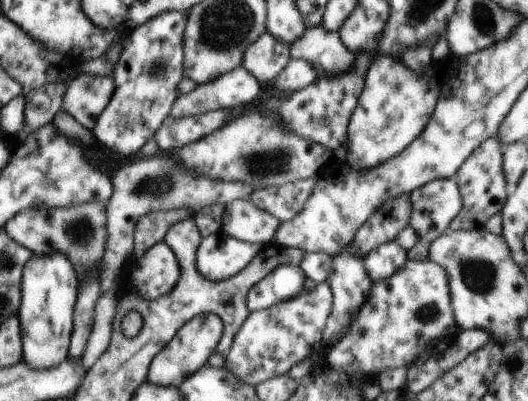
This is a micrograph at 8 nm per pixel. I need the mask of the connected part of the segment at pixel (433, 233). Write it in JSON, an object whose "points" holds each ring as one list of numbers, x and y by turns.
{"points":[[455,178,434,179,428,183,414,189,409,194,410,203,412,203,413,213,410,213,408,226,413,227,418,234,418,243,412,249,408,250,410,260,420,261,428,260,430,245,442,237,444,232,449,231,450,222,458,215,462,209,462,199]]}

